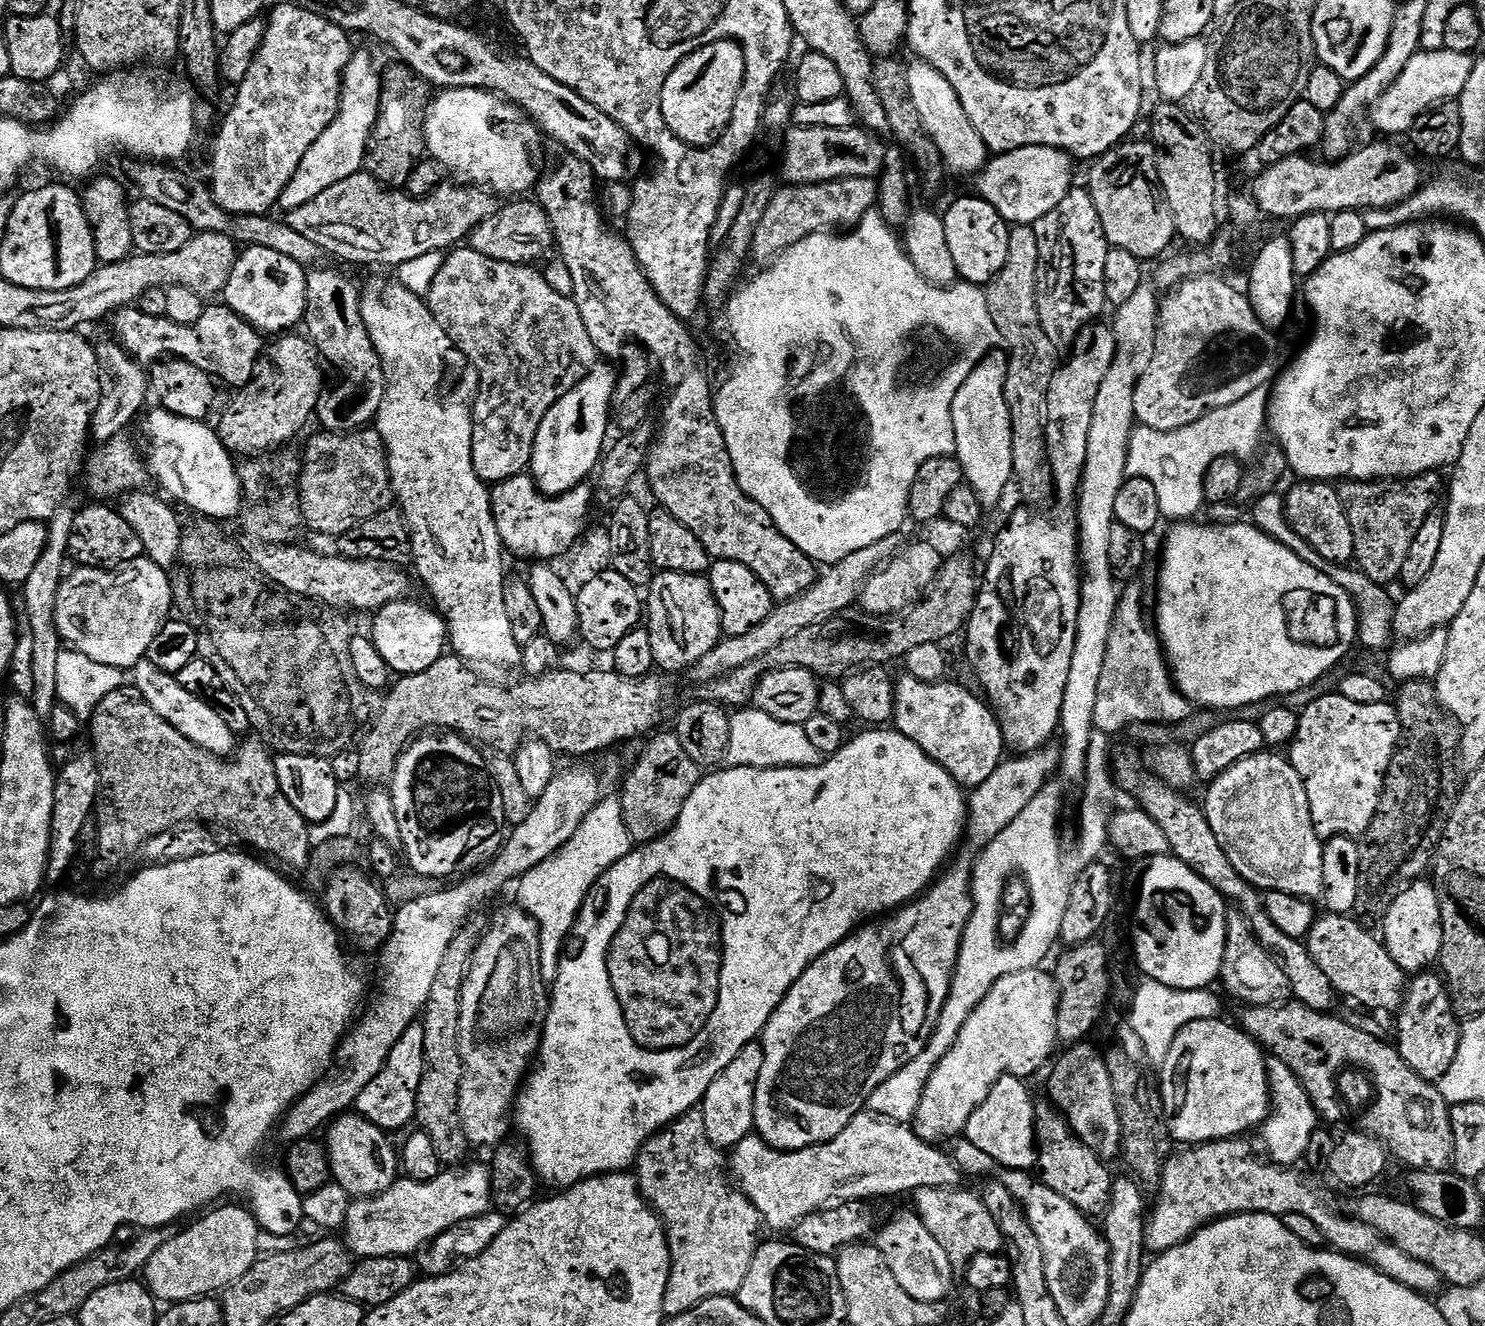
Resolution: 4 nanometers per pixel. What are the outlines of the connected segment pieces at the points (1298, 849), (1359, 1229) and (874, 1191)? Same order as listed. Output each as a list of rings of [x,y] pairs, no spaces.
[[[1265,750],[1259,752],[1257,756],[1238,762],[1217,780],[1211,781],[1207,788],[1208,793],[1205,794],[1204,801],[1202,800],[1202,807],[1210,822],[1210,830],[1214,830],[1234,870],[1238,870],[1238,874],[1242,874],[1246,882],[1250,882],[1264,894],[1281,892],[1309,902],[1319,901],[1323,897],[1324,844],[1312,822],[1304,780],[1296,773],[1296,768],[1291,762],[1283,755]]]
[[[1240,1138],[1217,1140],[1189,1147],[1181,1156],[1169,1155],[1161,1178],[1160,1189],[1155,1193],[1156,1209],[1151,1209],[1144,1225],[1144,1246],[1149,1253],[1169,1252],[1174,1246],[1186,1242],[1214,1220],[1242,1214],[1270,1214],[1284,1217],[1286,1214],[1303,1214],[1322,1230],[1325,1245],[1345,1256],[1354,1256],[1372,1268],[1377,1268],[1386,1278],[1404,1284],[1421,1294],[1439,1293],[1442,1281],[1438,1270],[1426,1266],[1410,1254],[1402,1254],[1384,1237],[1379,1236],[1367,1224],[1335,1212],[1314,1189],[1300,1181],[1298,1171],[1280,1167],[1273,1162],[1255,1160],[1248,1156],[1245,1141]]]
[[[865,1110],[863,1112],[859,1112],[859,1114],[856,1115],[856,1117],[854,1117],[852,1119],[852,1121],[846,1126],[846,1130],[842,1130],[842,1134],[838,1134],[830,1142],[826,1142],[825,1144],[815,1144],[814,1146],[810,1146],[809,1148],[803,1148],[802,1150],[798,1150],[797,1152],[779,1152],[779,1150],[777,1150],[777,1148],[770,1147],[768,1145],[768,1143],[765,1142],[764,1140],[761,1140],[759,1136],[757,1136],[755,1134],[750,1135],[747,1138],[745,1138],[742,1142],[738,1142],[736,1144],[735,1148],[731,1149],[731,1152],[730,1152],[730,1176],[731,1176],[731,1179],[733,1181],[735,1181],[735,1183],[738,1185],[739,1191],[743,1192],[744,1197],[746,1197],[746,1199],[748,1201],[750,1201],[750,1203],[752,1205],[754,1205],[758,1214],[760,1215],[761,1221],[763,1221],[763,1223],[765,1225],[767,1225],[767,1227],[769,1224],[769,1226],[772,1227],[774,1231],[776,1231],[773,1233],[784,1234],[784,1233],[780,1233],[780,1232],[786,1231],[787,1228],[788,1228],[788,1231],[795,1229],[796,1225],[801,1224],[802,1221],[807,1218],[807,1216],[812,1216],[816,1212],[823,1212],[824,1209],[833,1207],[833,1205],[835,1205],[837,1202],[844,1202],[844,1201],[840,1201],[840,1200],[872,1200],[875,1198],[875,1196],[900,1196],[903,1194],[903,1192],[908,1192],[908,1194],[915,1194],[917,1192],[917,1190],[919,1190],[920,1188],[956,1188],[957,1185],[959,1185],[958,1182],[961,1183],[961,1180],[962,1180],[960,1172],[959,1172],[959,1170],[956,1169],[956,1164],[953,1163],[951,1157],[945,1151],[944,1151],[944,1153],[939,1152],[940,1150],[941,1149],[939,1147],[937,1147],[937,1145],[928,1144],[922,1138],[918,1138],[918,1134],[911,1127],[909,1127],[909,1125],[895,1124],[892,1120],[881,1120],[879,1116],[874,1116],[874,1115],[872,1115],[871,1112]]]

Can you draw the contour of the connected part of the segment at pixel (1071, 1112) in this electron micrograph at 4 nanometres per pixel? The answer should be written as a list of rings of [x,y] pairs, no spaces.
[[[1081,1042],[1069,1047],[1068,1052],[1060,1061],[1057,1059],[1051,1065],[1052,1077],[1048,1080],[1047,1099],[1056,1105],[1056,1108],[1063,1114],[1064,1120],[1072,1127],[1072,1133],[1082,1143],[1090,1148],[1096,1156],[1105,1162],[1112,1162],[1112,1159],[1121,1155],[1121,1135],[1118,1106],[1115,1102],[1114,1087],[1111,1086],[1111,1078],[1107,1066],[1104,1064],[1101,1053],[1096,1053],[1091,1048],[1091,1043]]]

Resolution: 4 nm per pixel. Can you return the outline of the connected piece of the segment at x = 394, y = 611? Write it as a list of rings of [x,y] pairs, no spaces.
[[[405,598],[379,609],[371,617],[371,620],[373,619],[372,632],[370,631],[372,645],[392,668],[393,673],[400,676],[422,674],[422,670],[430,670],[434,662],[438,662],[446,655],[448,625],[445,617],[439,611],[428,608],[415,604],[412,598]]]

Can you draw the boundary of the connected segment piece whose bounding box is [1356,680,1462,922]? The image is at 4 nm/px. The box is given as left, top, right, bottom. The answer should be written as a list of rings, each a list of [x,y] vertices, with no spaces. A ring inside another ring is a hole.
[[[1411,680],[1408,683],[1401,683],[1398,689],[1400,693],[1397,694],[1396,700],[1394,696],[1394,707],[1400,719],[1400,744],[1396,747],[1396,753],[1392,755],[1384,779],[1378,810],[1370,826],[1358,840],[1360,881],[1356,906],[1360,916],[1362,914],[1366,919],[1376,922],[1383,921],[1390,906],[1394,906],[1394,898],[1398,898],[1402,890],[1406,890],[1421,879],[1427,868],[1429,871],[1433,867],[1436,848],[1444,837],[1444,827],[1452,817],[1462,787],[1461,769],[1458,767],[1460,727],[1441,707],[1436,698],[1435,687],[1427,680]]]

